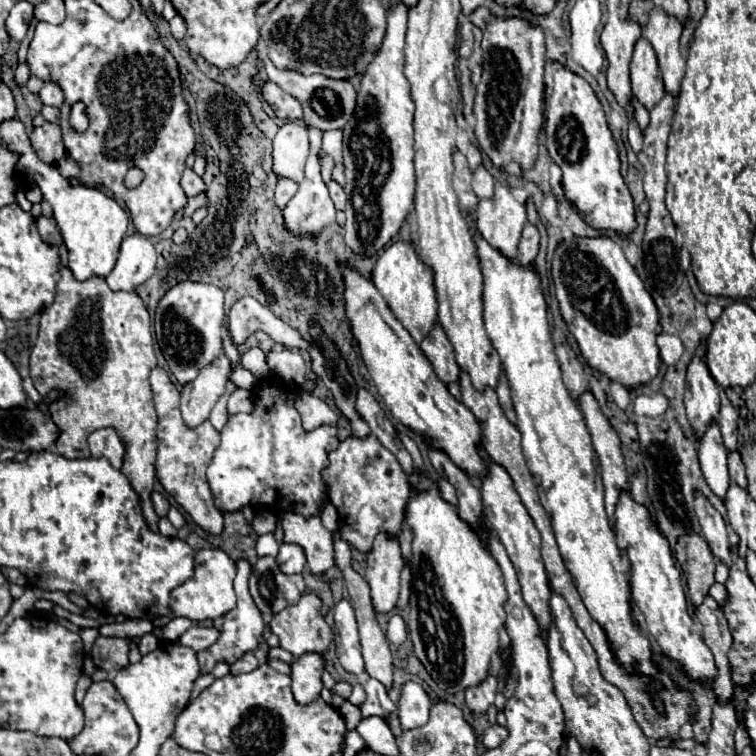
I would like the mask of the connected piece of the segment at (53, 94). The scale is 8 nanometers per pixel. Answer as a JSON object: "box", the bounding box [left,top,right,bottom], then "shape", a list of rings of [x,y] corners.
{"box":[38,83,64,107],"shape":[[[44,83],[44,87],[40,89],[38,93],[40,101],[44,105],[54,105],[54,107],[60,107],[64,103],[64,95],[62,95],[62,89],[56,85],[56,83]]]}

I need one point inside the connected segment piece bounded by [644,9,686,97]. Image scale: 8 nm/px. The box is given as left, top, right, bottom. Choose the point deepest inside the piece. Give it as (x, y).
(663, 32)

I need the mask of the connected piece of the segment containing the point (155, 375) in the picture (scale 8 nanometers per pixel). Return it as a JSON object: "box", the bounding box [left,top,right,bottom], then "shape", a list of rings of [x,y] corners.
{"box":[150,369,222,535],"shape":[[[152,369],[150,381],[154,389],[154,405],[158,417],[156,477],[166,493],[172,495],[204,531],[218,535],[222,533],[222,515],[214,505],[214,497],[206,479],[206,469],[212,461],[216,447],[220,445],[220,433],[210,425],[210,421],[204,421],[196,429],[188,429],[184,425],[180,415],[180,393],[164,369]]]}

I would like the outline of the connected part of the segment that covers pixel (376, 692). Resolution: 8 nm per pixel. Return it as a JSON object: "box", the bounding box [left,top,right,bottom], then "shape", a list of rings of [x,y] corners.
{"box":[360,679,402,737],"shape":[[[370,679],[370,683],[366,685],[366,691],[368,691],[368,699],[366,699],[366,703],[360,707],[362,717],[372,717],[372,715],[382,717],[382,719],[390,725],[392,735],[398,737],[398,735],[402,733],[400,721],[398,721],[398,709],[392,707],[392,701],[390,701],[390,697],[386,695],[384,687],[382,687],[378,681]]]}

